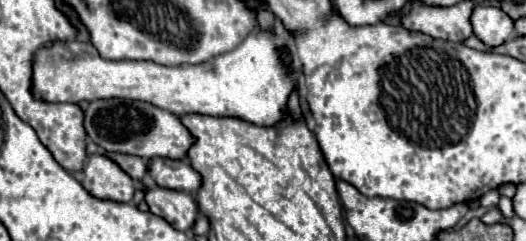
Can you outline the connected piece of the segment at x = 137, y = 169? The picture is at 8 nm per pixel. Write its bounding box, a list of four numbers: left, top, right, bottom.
[104,152,148,182]

